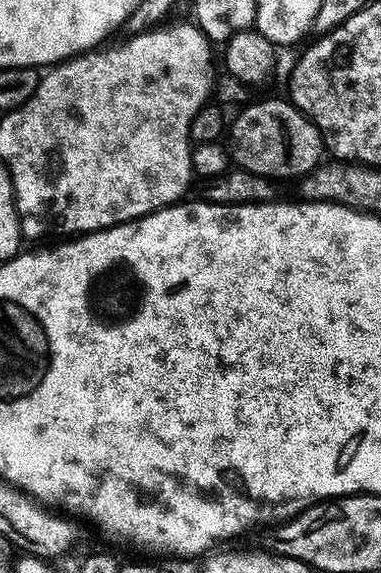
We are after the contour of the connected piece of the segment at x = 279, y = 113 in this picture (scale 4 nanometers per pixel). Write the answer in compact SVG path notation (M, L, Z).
M251 100L228 125L228 152L237 168L252 175L301 179L318 168L324 157L322 133L289 100Z

